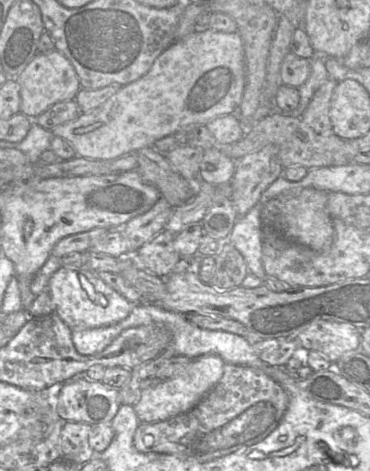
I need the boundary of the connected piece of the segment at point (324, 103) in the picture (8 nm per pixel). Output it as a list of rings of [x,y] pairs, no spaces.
[[[328,78],[314,93],[308,106],[300,116],[302,121],[316,133],[327,135],[332,133],[329,116],[331,97],[337,81]]]

